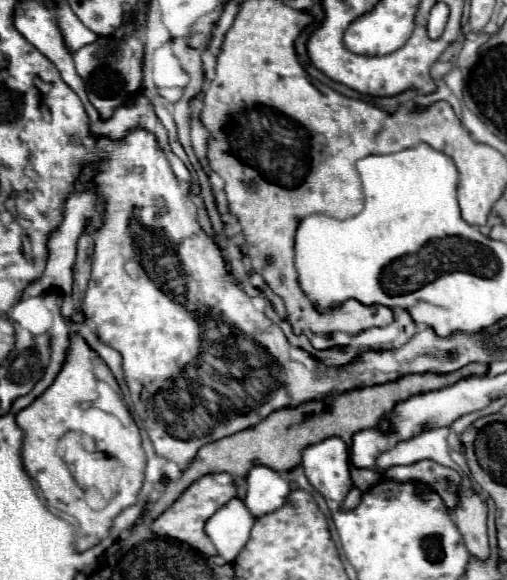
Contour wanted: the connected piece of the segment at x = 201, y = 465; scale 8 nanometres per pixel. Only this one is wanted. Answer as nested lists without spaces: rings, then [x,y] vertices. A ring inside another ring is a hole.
[[[468,364],[456,372],[442,374],[442,376],[440,374],[410,374],[410,376],[400,378],[398,382],[390,382],[384,386],[372,386],[372,388],[360,388],[354,392],[346,392],[346,394],[340,394],[340,396],[330,398],[326,402],[312,402],[310,410],[314,414],[304,422],[302,422],[302,414],[306,408],[274,412],[266,420],[262,420],[262,424],[248,428],[246,432],[226,436],[222,440],[216,440],[214,444],[206,444],[206,448],[200,448],[198,456],[190,462],[190,466],[182,472],[182,476],[164,486],[158,502],[152,504],[152,508],[146,512],[146,522],[154,520],[158,514],[162,514],[162,510],[166,510],[170,506],[170,502],[174,502],[192,482],[196,482],[198,478],[202,478],[206,474],[228,472],[230,476],[234,476],[236,484],[244,484],[248,472],[254,466],[268,466],[276,472],[288,472],[300,464],[300,458],[302,458],[302,452],[306,446],[322,442],[330,436],[340,436],[350,446],[350,440],[356,432],[366,430],[366,428],[374,428],[380,422],[380,418],[386,412],[390,412],[390,408],[394,408],[394,404],[398,404],[398,400],[406,400],[406,396],[418,396],[418,392],[434,392],[438,388],[448,388],[450,384],[456,384],[458,380],[464,380],[466,376],[484,376],[486,370],[488,370],[486,364]],[[322,404],[332,404],[332,410],[330,412],[320,410]]]

